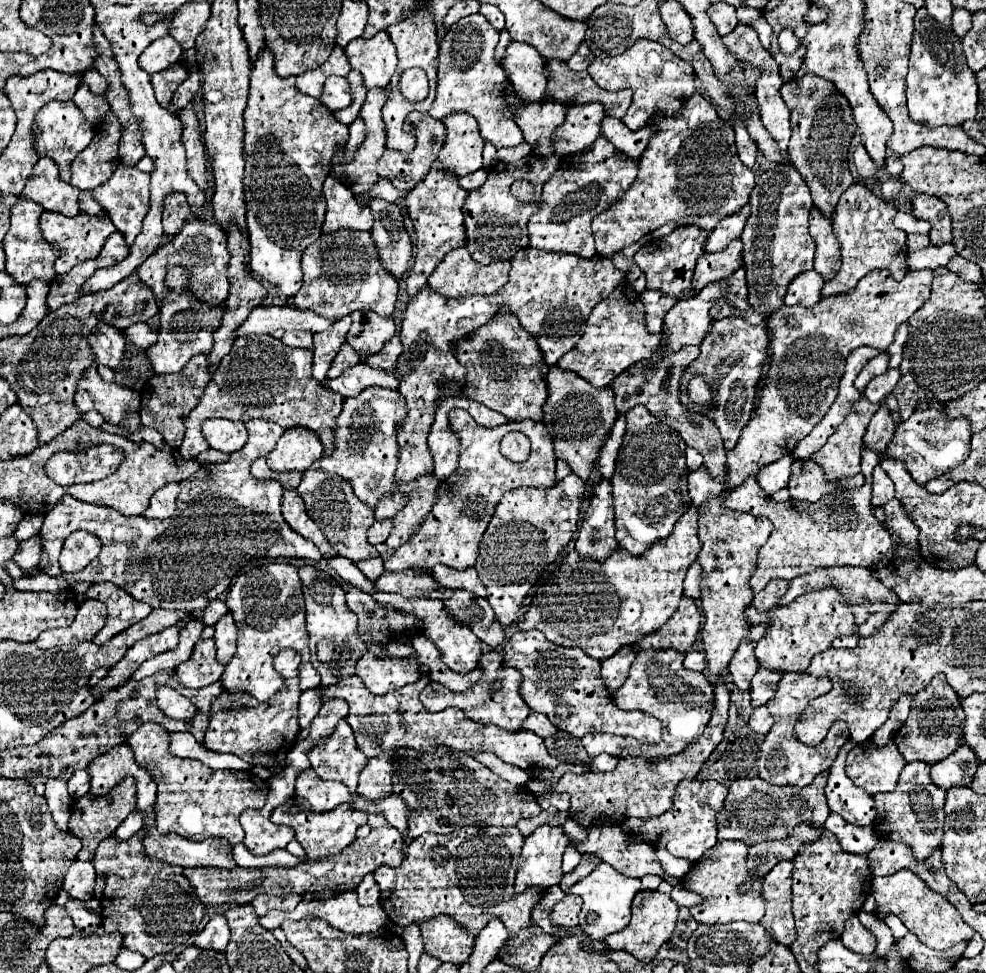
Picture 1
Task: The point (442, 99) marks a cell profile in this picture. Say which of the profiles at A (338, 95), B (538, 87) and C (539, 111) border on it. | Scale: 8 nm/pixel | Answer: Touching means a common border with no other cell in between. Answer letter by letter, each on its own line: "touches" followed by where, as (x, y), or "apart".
A: apart
B: touches (511, 85)
C: touches (517, 124)

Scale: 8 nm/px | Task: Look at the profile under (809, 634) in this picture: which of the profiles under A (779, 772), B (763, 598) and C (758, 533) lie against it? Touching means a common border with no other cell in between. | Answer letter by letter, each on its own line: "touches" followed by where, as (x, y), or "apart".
A: touches (792, 671)
B: touches (763, 612)
C: touches (744, 615)

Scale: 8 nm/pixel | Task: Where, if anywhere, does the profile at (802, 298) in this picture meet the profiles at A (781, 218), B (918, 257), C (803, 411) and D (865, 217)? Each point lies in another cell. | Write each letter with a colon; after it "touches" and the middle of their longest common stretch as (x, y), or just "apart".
A: touches (792, 282)
B: apart
C: touches (804, 306)
D: touches (821, 289)

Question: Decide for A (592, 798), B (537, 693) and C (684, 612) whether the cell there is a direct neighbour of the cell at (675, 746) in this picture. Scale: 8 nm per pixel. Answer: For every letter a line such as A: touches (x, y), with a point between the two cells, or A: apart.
A: touches (688, 743)
B: touches (628, 735)
C: touches (662, 649)

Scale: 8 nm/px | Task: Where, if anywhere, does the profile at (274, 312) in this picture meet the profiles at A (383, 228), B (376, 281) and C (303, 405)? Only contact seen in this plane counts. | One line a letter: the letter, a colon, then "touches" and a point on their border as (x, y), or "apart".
A: apart
B: touches (311, 311)
C: touches (255, 333)

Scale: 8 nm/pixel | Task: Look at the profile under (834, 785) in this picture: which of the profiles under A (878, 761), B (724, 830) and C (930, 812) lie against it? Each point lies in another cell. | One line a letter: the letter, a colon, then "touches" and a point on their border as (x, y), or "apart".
A: touches (849, 777)
B: touches (825, 794)
C: touches (875, 809)

